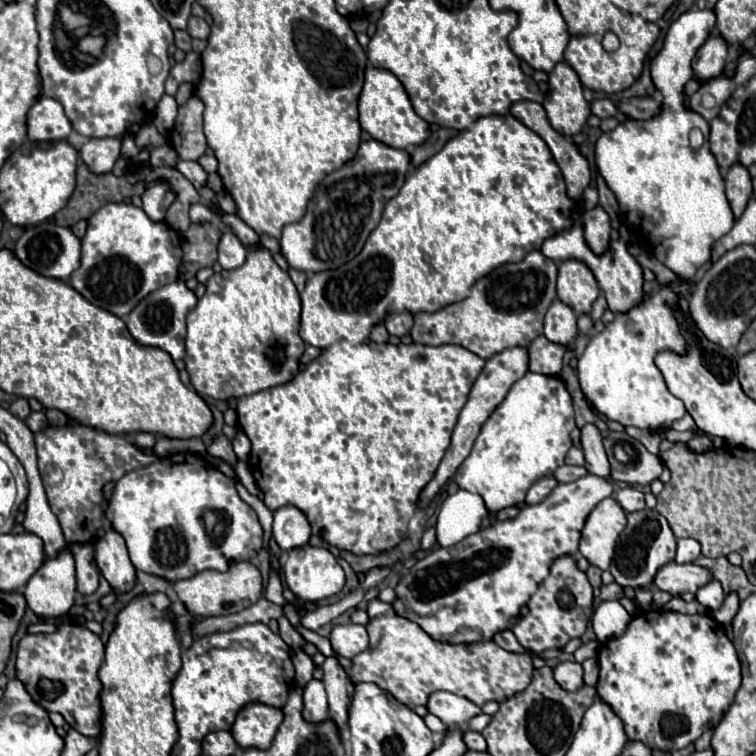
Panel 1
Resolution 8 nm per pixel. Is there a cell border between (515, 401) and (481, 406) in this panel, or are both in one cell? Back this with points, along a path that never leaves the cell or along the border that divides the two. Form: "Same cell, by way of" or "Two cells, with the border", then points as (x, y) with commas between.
Two cells, with the border (473, 445), (481, 432), (483, 423), (487, 421), (491, 413), (501, 404), (501, 401), (505, 399), (513, 383), (521, 379), (528, 370)

